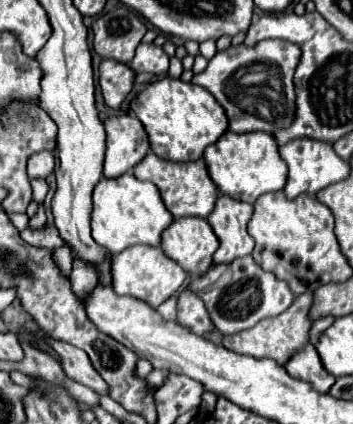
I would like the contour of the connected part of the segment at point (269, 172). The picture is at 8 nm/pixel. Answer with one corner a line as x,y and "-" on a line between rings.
228,130
220,136
218,142
214,142
204,150
204,160
208,166
210,178
220,190
220,194
232,196
234,200
254,204
258,196
266,192
278,192
286,184
288,168
284,166
284,160
278,154
278,144
274,136
268,132
236,134

